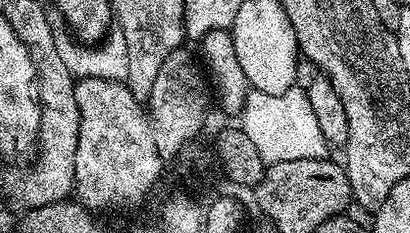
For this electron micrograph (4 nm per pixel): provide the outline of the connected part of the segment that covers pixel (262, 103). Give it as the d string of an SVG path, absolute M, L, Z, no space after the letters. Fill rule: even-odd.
M300 86L287 88L282 94L249 91L238 124L243 128L246 138L258 146L258 154L262 154L265 162L290 158L324 158L330 152L330 145L322 134L308 93Z

